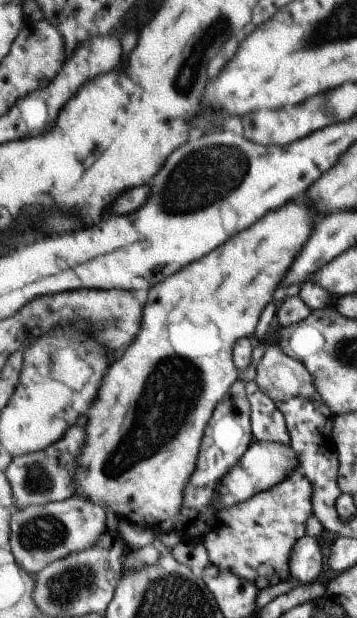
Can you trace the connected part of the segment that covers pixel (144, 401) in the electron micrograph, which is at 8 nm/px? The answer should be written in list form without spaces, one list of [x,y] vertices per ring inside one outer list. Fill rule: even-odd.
[[[305,196],[305,198],[299,198],[295,202],[289,202],[287,206],[283,206],[283,210],[273,210],[271,214],[267,214],[267,218],[261,218],[259,222],[255,222],[255,226],[251,226],[243,234],[237,234],[235,238],[227,240],[225,246],[219,246],[217,250],[207,254],[207,258],[201,258],[199,262],[191,262],[191,266],[187,266],[185,270],[179,270],[179,274],[173,274],[171,278],[167,278],[159,286],[151,288],[151,294],[149,294],[149,300],[147,300],[147,308],[145,308],[141,334],[137,335],[135,344],[128,346],[123,354],[111,365],[96,396],[97,400],[91,404],[91,410],[89,410],[86,416],[86,441],[80,450],[80,460],[79,458],[75,459],[75,462],[79,464],[74,476],[75,495],[90,499],[96,505],[105,509],[110,508],[121,518],[127,519],[133,524],[151,528],[158,535],[173,533],[179,528],[186,486],[191,480],[191,475],[197,469],[202,440],[210,424],[211,417],[214,416],[218,404],[230,392],[231,386],[239,379],[239,370],[234,363],[234,346],[237,345],[241,337],[254,338],[263,310],[269,306],[269,302],[276,303],[273,300],[275,298],[273,294],[277,292],[279,284],[287,276],[287,272],[289,272],[291,264],[295,262],[295,258],[302,252],[307,240],[309,240],[309,236],[311,236],[311,232],[315,230],[317,216],[319,216],[319,212],[313,208],[311,198]]]

